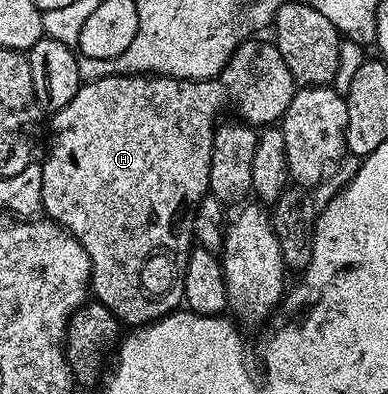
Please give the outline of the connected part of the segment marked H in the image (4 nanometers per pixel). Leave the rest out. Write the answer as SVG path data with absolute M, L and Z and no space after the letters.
M243 39L235 48L230 59L226 61L222 71L212 80L177 80L175 76L156 76L153 74L115 74L113 76L101 76L99 80L88 80L83 83L78 92L58 112L53 113L48 120L48 132L54 137L50 140L50 149L46 152L46 160L42 165L42 212L56 224L69 230L84 246L84 250L90 259L90 287L92 296L97 303L108 306L112 314L123 325L141 326L152 324L161 320L170 312L175 311L184 300L184 278L186 267L192 247L192 236L189 231L182 232L182 223L186 220L186 212L193 213L198 203L208 195L210 190L210 163L212 162L212 142L214 141L214 129L219 123L222 111L231 104L237 115L245 123L258 126L263 123L262 115L269 110L270 104L262 100L262 96L274 96L275 117L282 117L292 102L296 85L288 66L284 66L284 58L280 58L280 50L269 39L246 40Z

